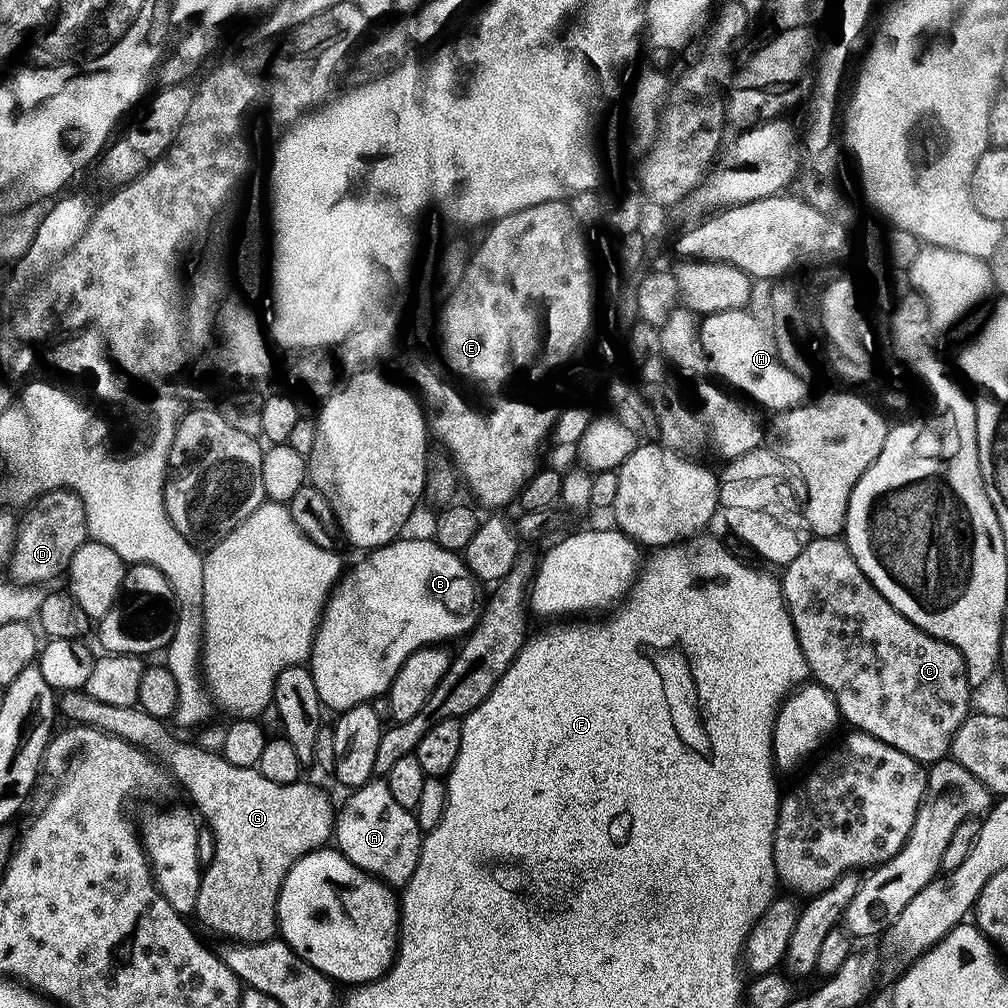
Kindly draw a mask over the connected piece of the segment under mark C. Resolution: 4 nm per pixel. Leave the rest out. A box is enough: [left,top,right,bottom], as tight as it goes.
[782,536,970,766]

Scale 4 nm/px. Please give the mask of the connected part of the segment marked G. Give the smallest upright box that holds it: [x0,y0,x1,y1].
[58,690,336,944]

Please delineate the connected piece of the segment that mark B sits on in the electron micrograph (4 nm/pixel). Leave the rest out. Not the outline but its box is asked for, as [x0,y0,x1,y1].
[310,538,478,714]

